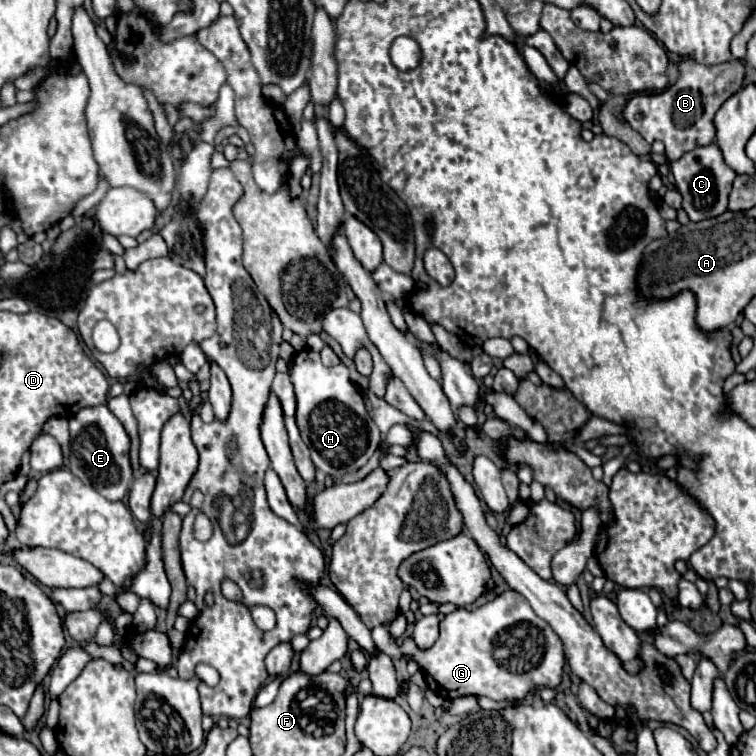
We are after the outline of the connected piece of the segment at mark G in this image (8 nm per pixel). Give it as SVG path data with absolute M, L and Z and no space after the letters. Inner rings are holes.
M513 590L499 594L475 610L461 608L447 614L441 620L441 636L429 650L417 650L413 638L397 646L389 631L382 627L390 625L380 625L371 633L376 646L391 658L413 658L421 666L429 688L445 700L461 696L487 696L495 702L505 698L519 700L531 688L557 688L563 680L565 654L561 638ZM493 656L499 656L499 662Z

